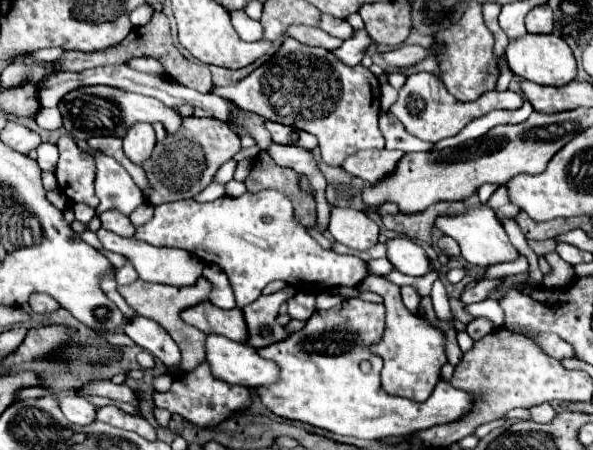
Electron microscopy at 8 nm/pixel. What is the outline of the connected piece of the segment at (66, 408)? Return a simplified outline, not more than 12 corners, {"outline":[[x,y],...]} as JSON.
{"outline":[[62,395],[58,405],[74,425],[88,425],[96,409],[80,395]]}

